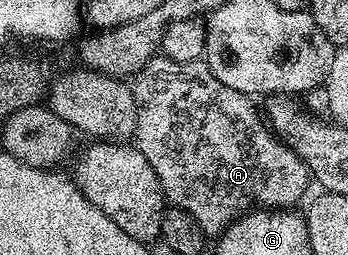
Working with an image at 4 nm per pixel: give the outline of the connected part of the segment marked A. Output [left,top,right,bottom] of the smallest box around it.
[132,55,312,238]

